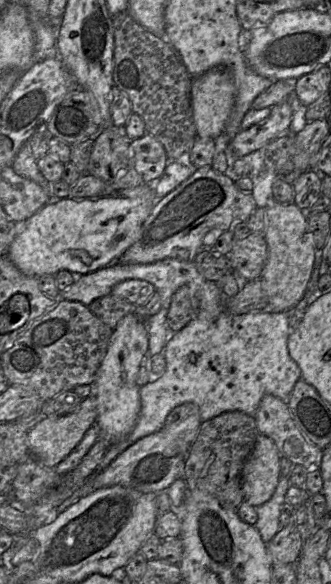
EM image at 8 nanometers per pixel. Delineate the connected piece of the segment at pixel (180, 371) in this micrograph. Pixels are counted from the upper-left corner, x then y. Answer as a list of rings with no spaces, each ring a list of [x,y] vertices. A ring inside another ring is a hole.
[[[166,258],[149,264],[113,263],[92,273],[76,277],[73,285],[60,292],[59,299],[79,302],[88,307],[94,300],[110,295],[115,285],[129,279],[144,280],[151,283],[155,292],[160,295],[161,308],[147,321],[148,356],[163,354],[166,361],[166,370],[157,381],[149,382],[139,388],[141,408],[134,428],[126,438],[110,446],[94,474],[105,470],[121,453],[141,438],[161,430],[168,414],[181,404],[193,403],[197,405],[200,419],[205,422],[229,411],[241,411],[255,417],[260,401],[266,394],[272,394],[288,403],[296,382],[301,378],[301,369],[291,358],[287,345],[291,333],[288,320],[293,311],[231,314],[225,308],[227,297],[223,294],[219,285],[204,278],[194,260],[187,261],[178,258]],[[184,285],[189,286],[195,293],[199,300],[199,309],[193,320],[181,331],[174,333],[167,327],[167,314],[173,294]]]

